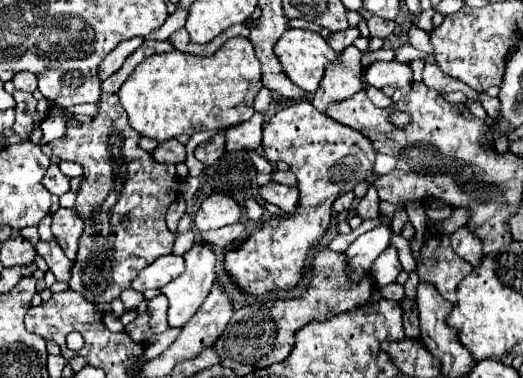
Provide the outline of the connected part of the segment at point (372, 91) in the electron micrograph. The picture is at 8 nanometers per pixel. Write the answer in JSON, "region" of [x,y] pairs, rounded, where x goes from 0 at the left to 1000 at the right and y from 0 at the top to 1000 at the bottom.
{"region":[[[704,233],[700,249],[704,249],[704,259],[707,259],[723,286],[742,286],[742,280],[750,275],[750,265],[746,265],[742,254],[734,254],[723,233]]]}

